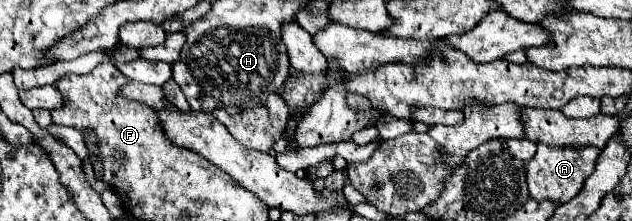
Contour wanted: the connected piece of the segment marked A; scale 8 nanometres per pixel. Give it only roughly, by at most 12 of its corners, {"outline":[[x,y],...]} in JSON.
{"outline":[[537,144],[525,162],[529,196],[569,202],[601,148]]}

